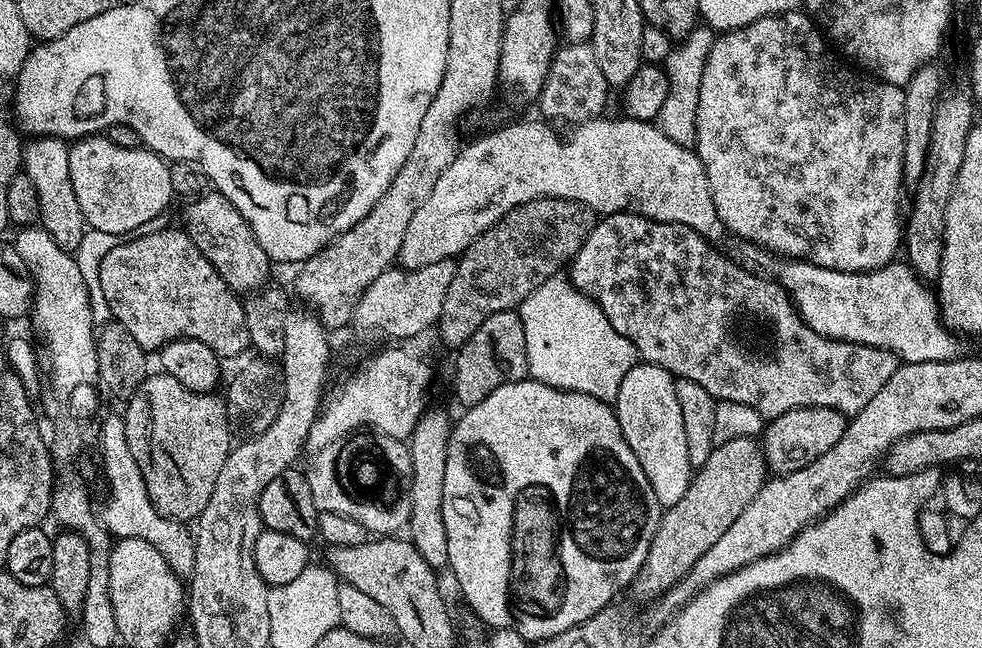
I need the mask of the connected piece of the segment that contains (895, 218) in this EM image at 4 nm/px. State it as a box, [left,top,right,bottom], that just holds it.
[694,10,904,272]

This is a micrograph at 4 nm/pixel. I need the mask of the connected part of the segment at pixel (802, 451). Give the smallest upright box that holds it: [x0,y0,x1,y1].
[762,406,849,474]

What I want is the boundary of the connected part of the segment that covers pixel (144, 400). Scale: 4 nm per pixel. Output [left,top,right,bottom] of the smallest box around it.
[122,370,234,522]

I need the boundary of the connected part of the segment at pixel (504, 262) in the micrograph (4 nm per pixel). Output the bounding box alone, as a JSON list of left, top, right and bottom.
[438,196,597,350]

